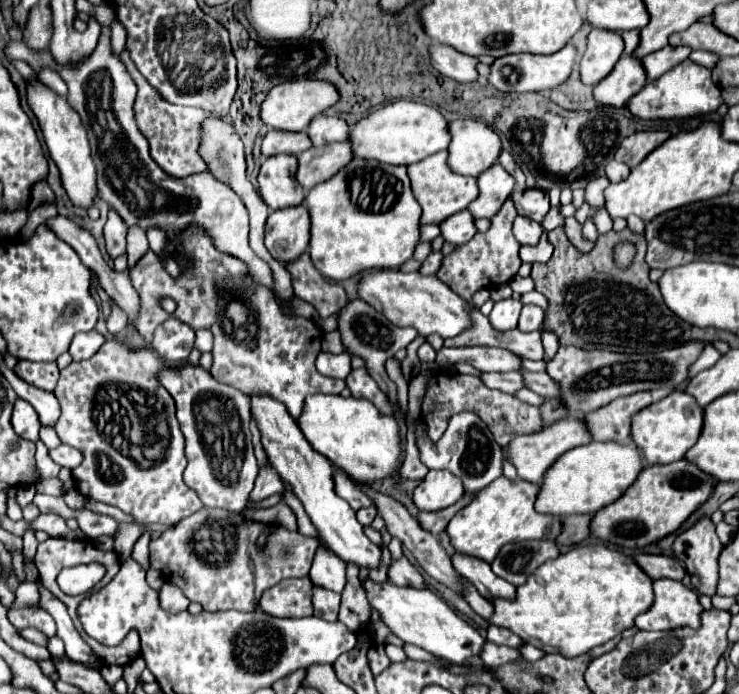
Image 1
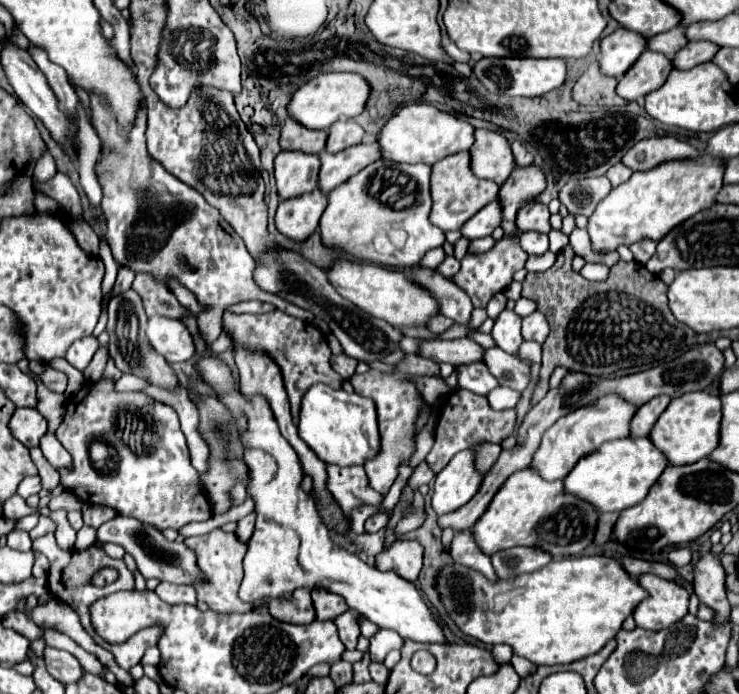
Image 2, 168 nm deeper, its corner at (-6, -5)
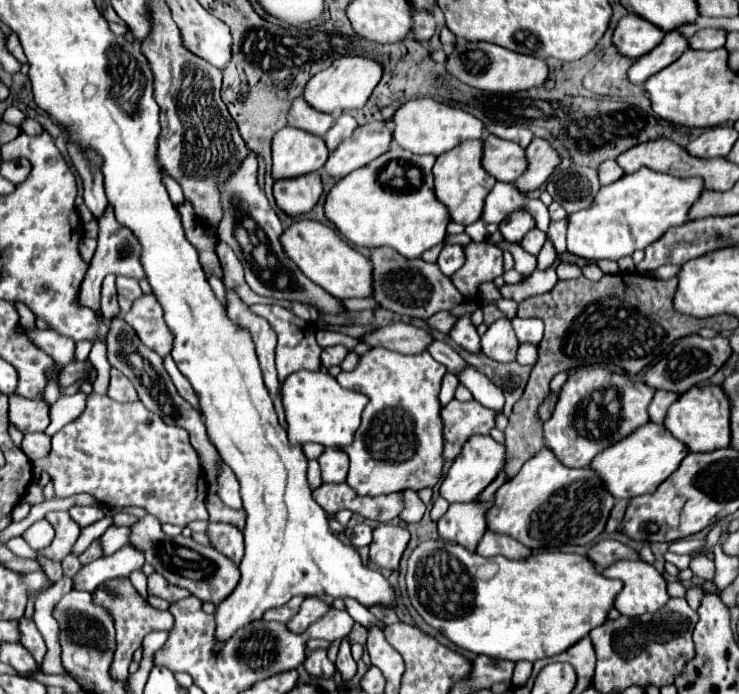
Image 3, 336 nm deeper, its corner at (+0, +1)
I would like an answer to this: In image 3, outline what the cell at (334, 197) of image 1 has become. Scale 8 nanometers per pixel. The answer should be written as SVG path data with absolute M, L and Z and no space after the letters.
M392 144L392 148L386 154L378 156L364 168L350 172L346 178L334 184L324 204L328 220L334 222L340 234L346 236L346 240L356 246L366 246L366 248L390 246L406 258L420 258L422 252L440 244L446 238L446 226L450 224L450 214L446 206L438 202L434 192L434 174L432 174L434 162L436 156L432 154L412 154Z

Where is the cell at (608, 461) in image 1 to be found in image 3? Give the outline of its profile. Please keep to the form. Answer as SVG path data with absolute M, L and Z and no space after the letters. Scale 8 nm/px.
M648 422L628 438L616 442L614 446L598 454L592 460L590 468L600 474L602 482L606 484L606 488L612 492L614 498L634 498L656 490L658 484L664 482L664 478L668 478L676 470L676 466L680 466L684 456L688 456L688 448L684 446L684 442L672 438L666 426Z

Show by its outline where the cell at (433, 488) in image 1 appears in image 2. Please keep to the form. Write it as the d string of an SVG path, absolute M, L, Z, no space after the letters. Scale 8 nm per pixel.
M458 452L436 476L432 508L436 514L448 514L464 506L480 488L482 476L474 470L470 452Z

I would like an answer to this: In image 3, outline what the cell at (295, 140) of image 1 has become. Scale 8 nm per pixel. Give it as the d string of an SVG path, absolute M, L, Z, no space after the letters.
M302 96L296 98L296 102L292 104L290 114L288 114L290 126L306 130L306 132L316 134L316 136L324 136L330 130L332 122L334 122L334 118L330 114L312 110L312 106L308 106L308 102L304 102Z

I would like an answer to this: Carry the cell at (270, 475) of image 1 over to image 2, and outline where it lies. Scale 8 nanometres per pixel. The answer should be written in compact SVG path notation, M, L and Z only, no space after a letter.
M250 512L246 518L242 518L240 522L238 522L238 528L236 528L236 534L238 534L238 538L240 540L244 540L244 542L248 542L250 540L250 536L252 536L252 532L254 532L254 512Z

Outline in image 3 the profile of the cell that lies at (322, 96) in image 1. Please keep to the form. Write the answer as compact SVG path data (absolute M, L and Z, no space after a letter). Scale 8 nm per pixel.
M340 56L326 70L322 70L310 78L310 82L306 84L306 90L304 90L304 98L312 108L316 108L318 112L326 112L326 114L358 110L368 102L372 90L380 82L380 78L382 78L380 62L364 58L364 56Z

